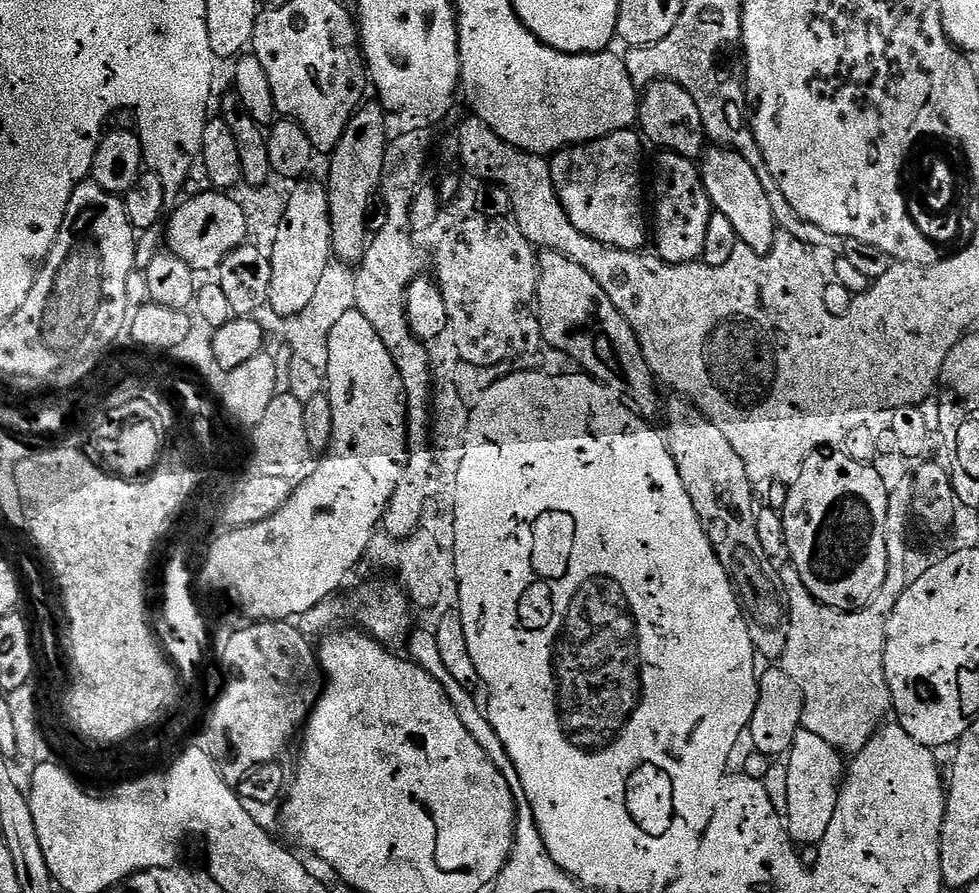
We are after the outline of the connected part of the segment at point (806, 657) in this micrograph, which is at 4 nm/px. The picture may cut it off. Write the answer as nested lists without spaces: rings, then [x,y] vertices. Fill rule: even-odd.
[[[791,566],[781,570],[778,588],[792,620],[791,639],[783,657],[804,703],[800,719],[803,731],[818,734],[822,742],[830,742],[841,754],[861,752],[892,707],[884,677],[888,612],[877,606],[843,614],[828,608],[809,594],[798,570]]]

